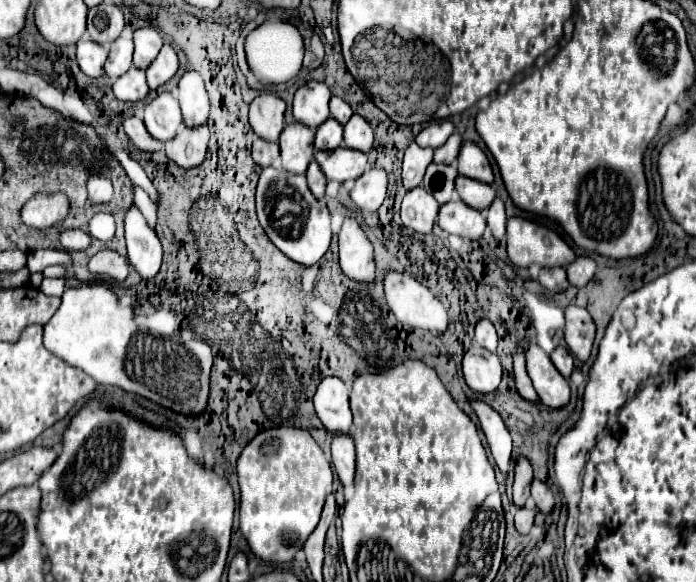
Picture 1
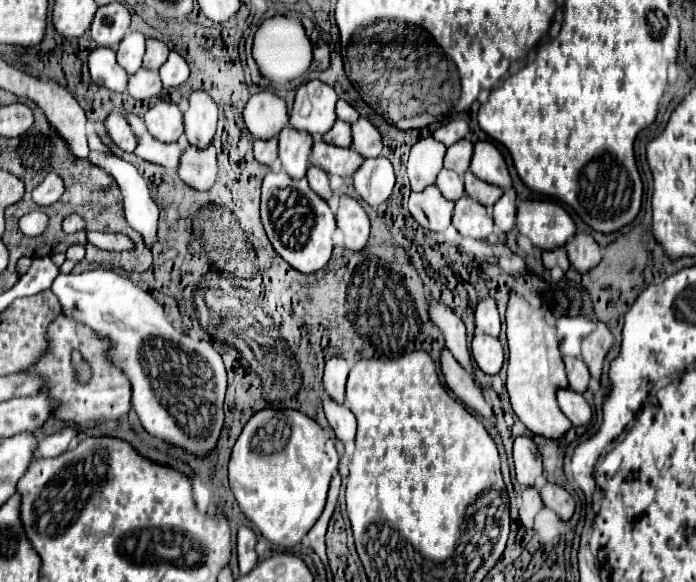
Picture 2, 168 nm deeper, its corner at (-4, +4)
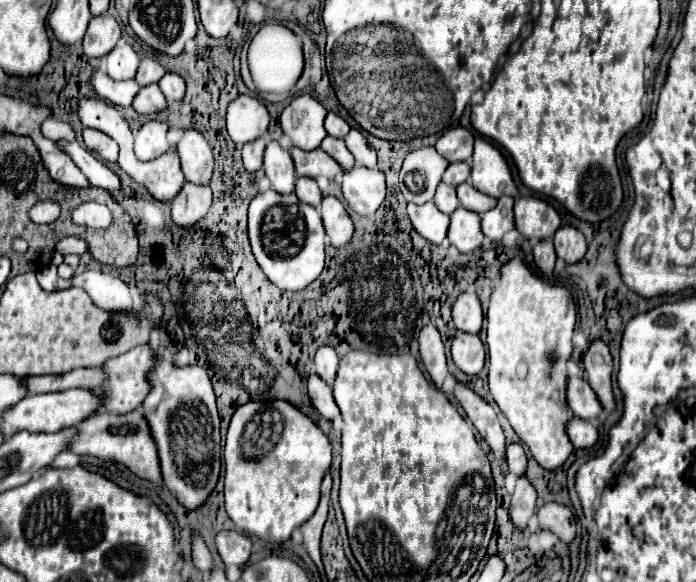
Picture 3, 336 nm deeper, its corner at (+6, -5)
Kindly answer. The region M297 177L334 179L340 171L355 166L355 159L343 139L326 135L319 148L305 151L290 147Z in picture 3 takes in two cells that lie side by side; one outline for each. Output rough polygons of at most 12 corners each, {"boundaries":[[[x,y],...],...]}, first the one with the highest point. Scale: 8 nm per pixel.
{"boundaries":[[[326,135],[319,148],[343,170],[356,165],[343,139]],[[290,147],[297,177],[334,179],[340,163],[321,148]]]}

